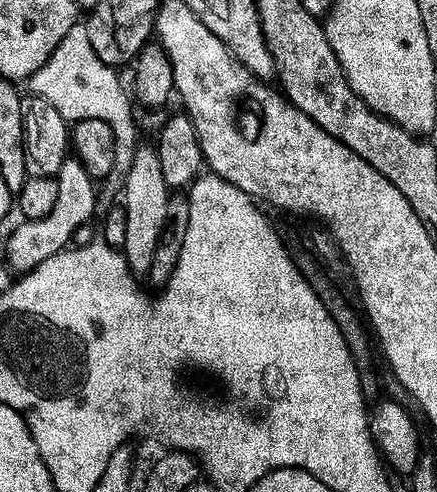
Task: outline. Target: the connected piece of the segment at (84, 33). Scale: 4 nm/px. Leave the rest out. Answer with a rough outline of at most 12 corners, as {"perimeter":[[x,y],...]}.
{"perimeter":[[74,26],[29,77],[66,121],[99,118],[118,138],[133,108],[117,77]]}

